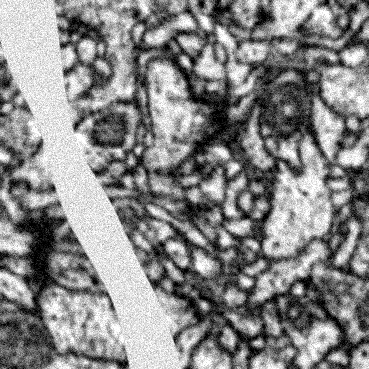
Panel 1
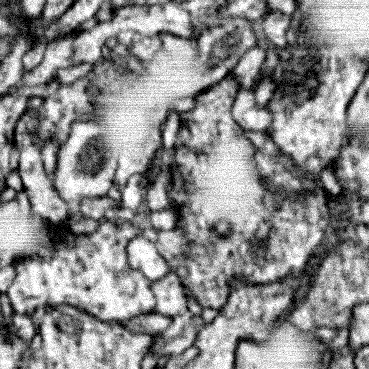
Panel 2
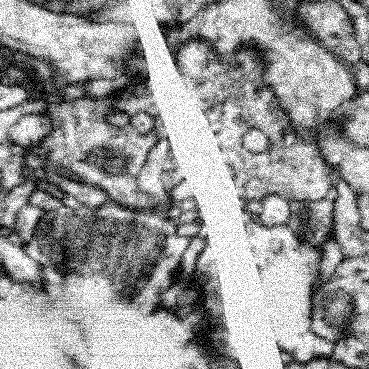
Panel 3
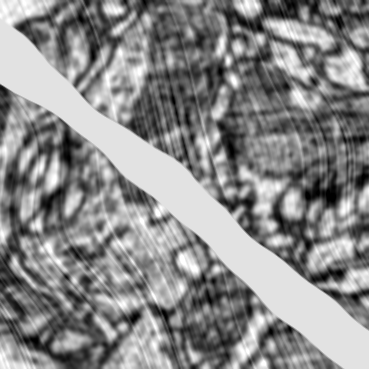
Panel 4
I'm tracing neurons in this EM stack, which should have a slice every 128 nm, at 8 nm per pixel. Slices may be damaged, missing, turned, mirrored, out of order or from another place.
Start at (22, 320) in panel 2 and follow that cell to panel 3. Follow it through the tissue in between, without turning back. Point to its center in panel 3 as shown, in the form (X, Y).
(351, 352)

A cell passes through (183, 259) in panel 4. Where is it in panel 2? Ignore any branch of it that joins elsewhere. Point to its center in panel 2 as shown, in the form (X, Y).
(141, 253)

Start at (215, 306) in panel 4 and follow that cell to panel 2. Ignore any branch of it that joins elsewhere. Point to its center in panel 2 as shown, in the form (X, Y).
(167, 292)

